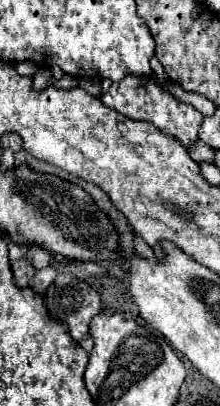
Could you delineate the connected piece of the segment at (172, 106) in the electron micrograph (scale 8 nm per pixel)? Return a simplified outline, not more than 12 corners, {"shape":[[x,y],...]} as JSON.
{"shape":[[152,76],[112,82],[102,102],[152,122],[182,146],[196,142],[202,114]]}

